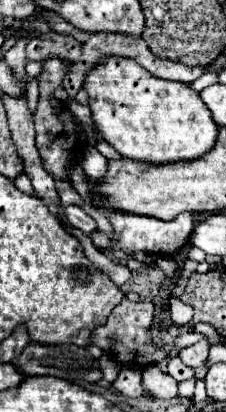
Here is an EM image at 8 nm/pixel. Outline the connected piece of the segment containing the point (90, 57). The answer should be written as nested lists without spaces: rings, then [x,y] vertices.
[[[106,31],[106,33],[94,33],[94,35],[90,35],[90,39],[82,45],[82,57],[80,57],[76,63],[72,63],[72,69],[70,69],[70,71],[66,73],[66,77],[64,77],[64,91],[68,93],[68,97],[74,97],[74,95],[80,91],[82,81],[84,81],[84,77],[86,77],[86,73],[88,73],[90,67],[94,67],[100,59],[112,57],[112,55],[136,59],[144,69],[148,69],[152,75],[162,77],[162,79],[176,79],[176,81],[192,83],[192,81],[196,81],[200,75],[206,73],[204,67],[184,67],[184,65],[176,65],[176,63],[158,59],[156,55],[150,53],[148,45],[146,45],[140,37],[132,37],[132,35],[126,35],[126,33],[108,33],[108,31]]]

